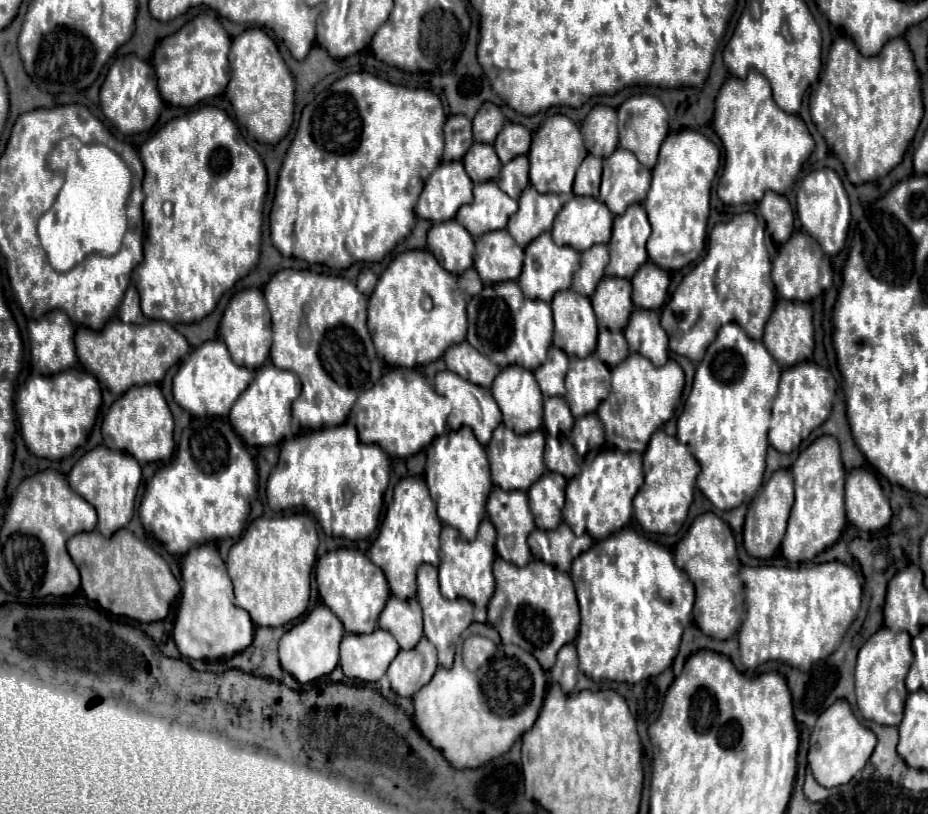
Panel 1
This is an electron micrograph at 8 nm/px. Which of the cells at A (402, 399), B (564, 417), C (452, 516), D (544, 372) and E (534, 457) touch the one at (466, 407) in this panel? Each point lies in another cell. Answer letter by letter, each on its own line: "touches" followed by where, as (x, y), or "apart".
A: touches (447, 402)
B: apart
C: touches (472, 433)
D: apart
E: touches (492, 434)

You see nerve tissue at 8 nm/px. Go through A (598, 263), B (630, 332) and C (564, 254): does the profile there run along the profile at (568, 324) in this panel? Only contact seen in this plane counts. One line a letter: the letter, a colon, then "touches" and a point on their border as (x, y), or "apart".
A: touches (579, 293)
B: apart
C: touches (558, 292)

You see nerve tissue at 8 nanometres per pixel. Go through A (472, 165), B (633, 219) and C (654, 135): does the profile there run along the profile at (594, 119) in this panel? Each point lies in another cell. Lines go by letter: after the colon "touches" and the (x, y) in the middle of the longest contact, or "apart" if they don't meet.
A: apart
B: apart
C: touches (617, 127)

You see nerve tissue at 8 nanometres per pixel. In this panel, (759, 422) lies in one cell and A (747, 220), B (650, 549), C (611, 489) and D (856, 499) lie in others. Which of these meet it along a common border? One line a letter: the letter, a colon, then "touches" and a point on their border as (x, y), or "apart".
A: touches (718, 330)
B: apart
C: apart
D: apart

